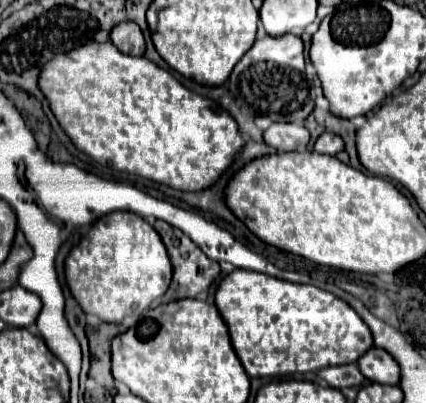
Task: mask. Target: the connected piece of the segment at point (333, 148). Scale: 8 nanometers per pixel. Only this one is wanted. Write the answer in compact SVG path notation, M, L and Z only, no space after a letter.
M324 132L316 144L314 144L314 150L318 154L328 154L328 156L336 156L338 152L344 152L344 140L334 134L334 132Z

